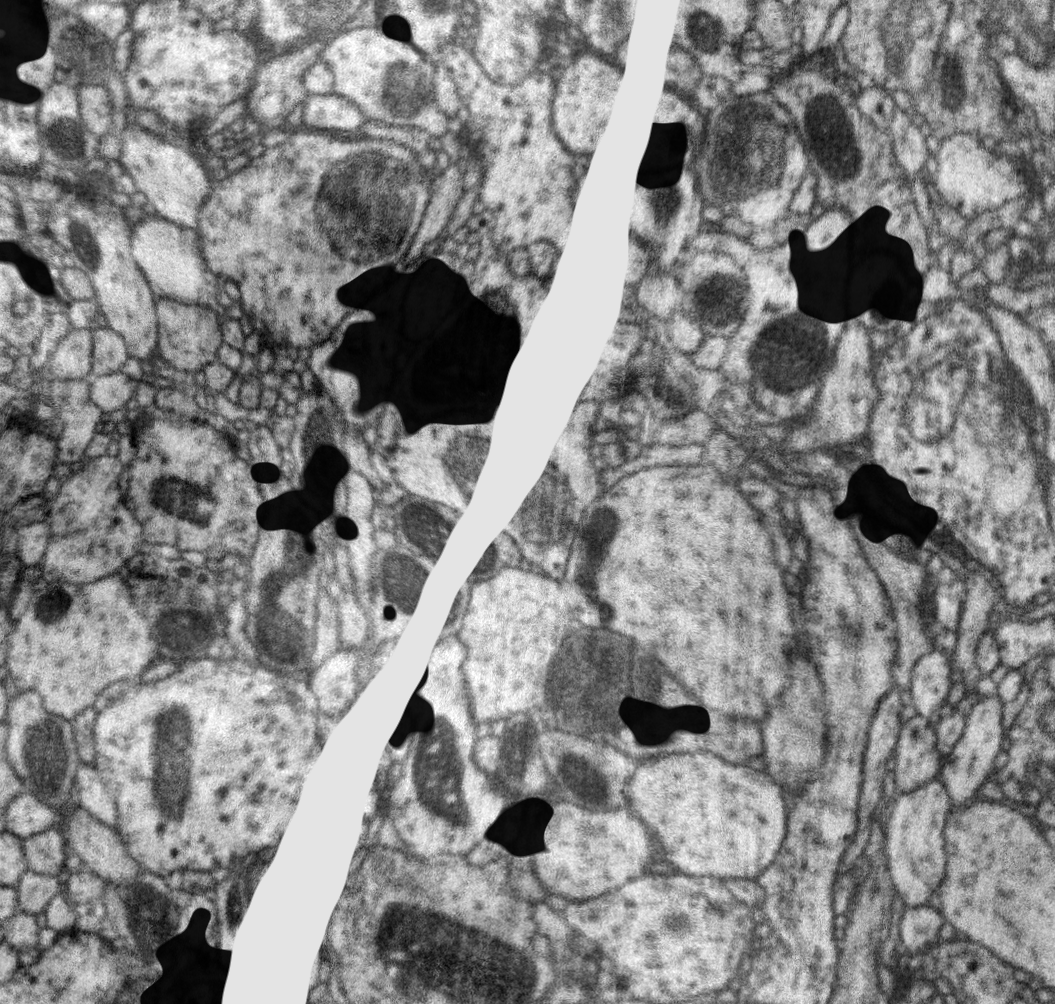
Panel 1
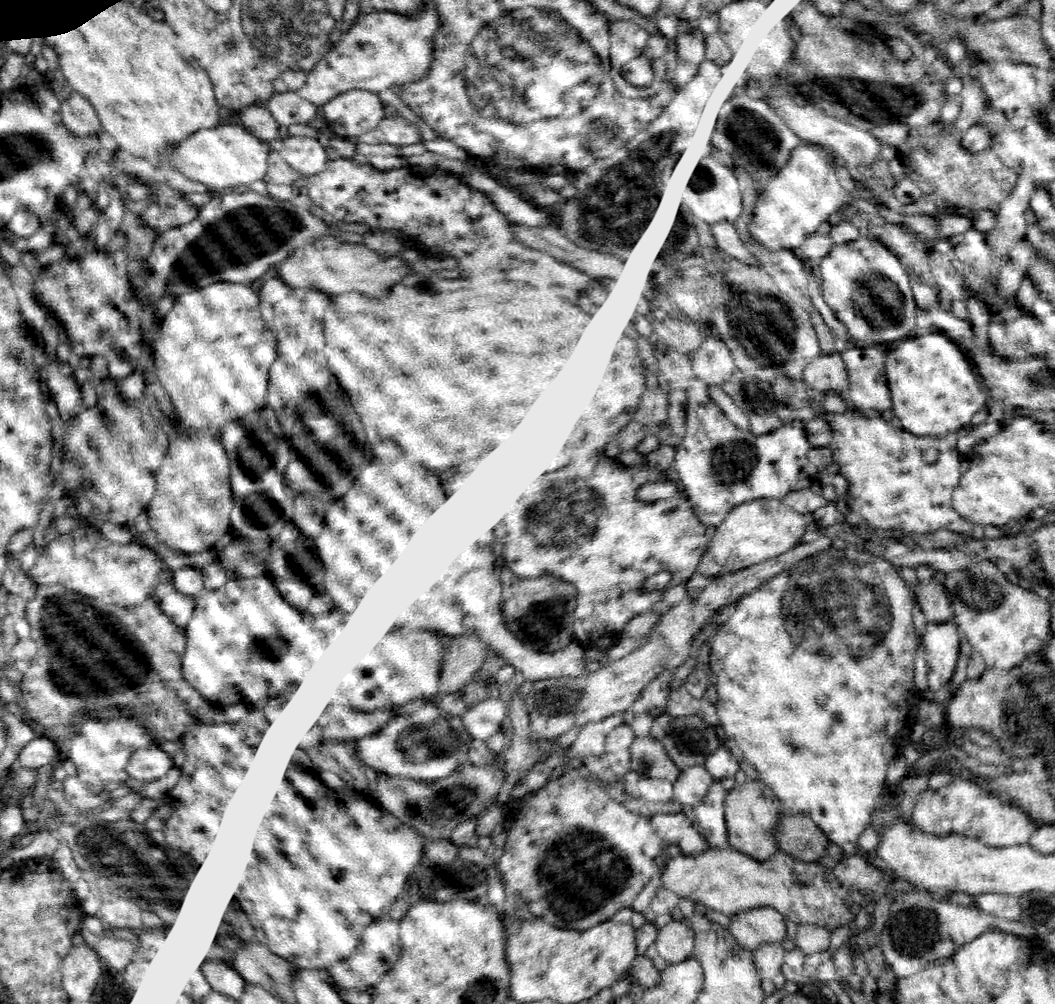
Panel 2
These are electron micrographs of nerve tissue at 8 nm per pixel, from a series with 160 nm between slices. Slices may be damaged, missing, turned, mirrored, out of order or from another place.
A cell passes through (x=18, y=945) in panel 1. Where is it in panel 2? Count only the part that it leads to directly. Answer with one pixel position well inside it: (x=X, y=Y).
(x=114, y=951)

